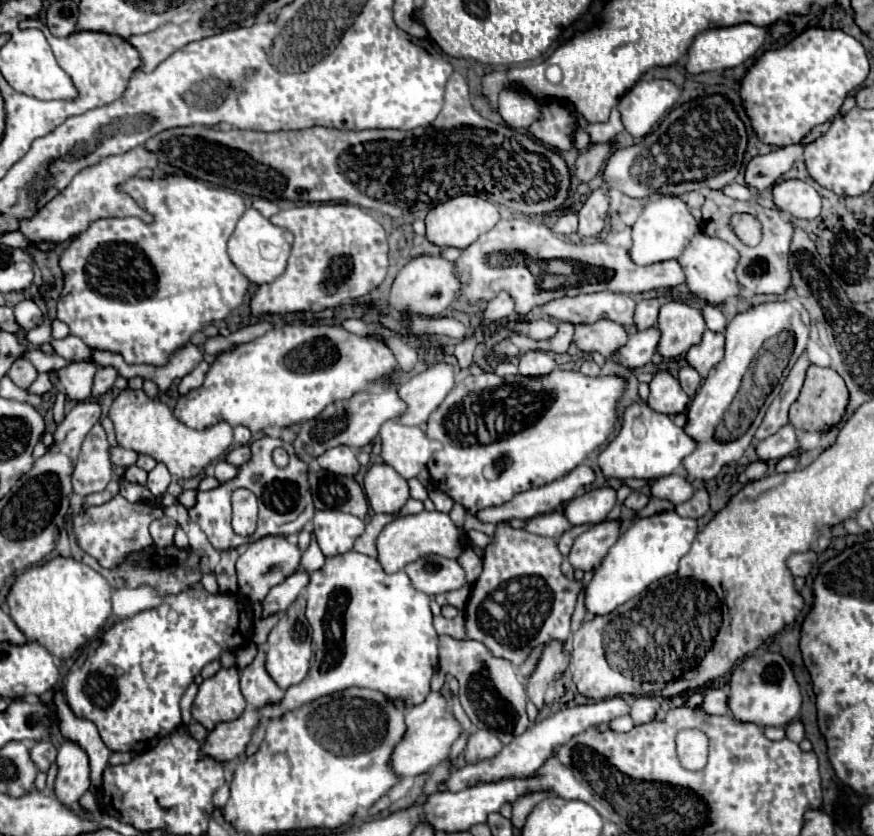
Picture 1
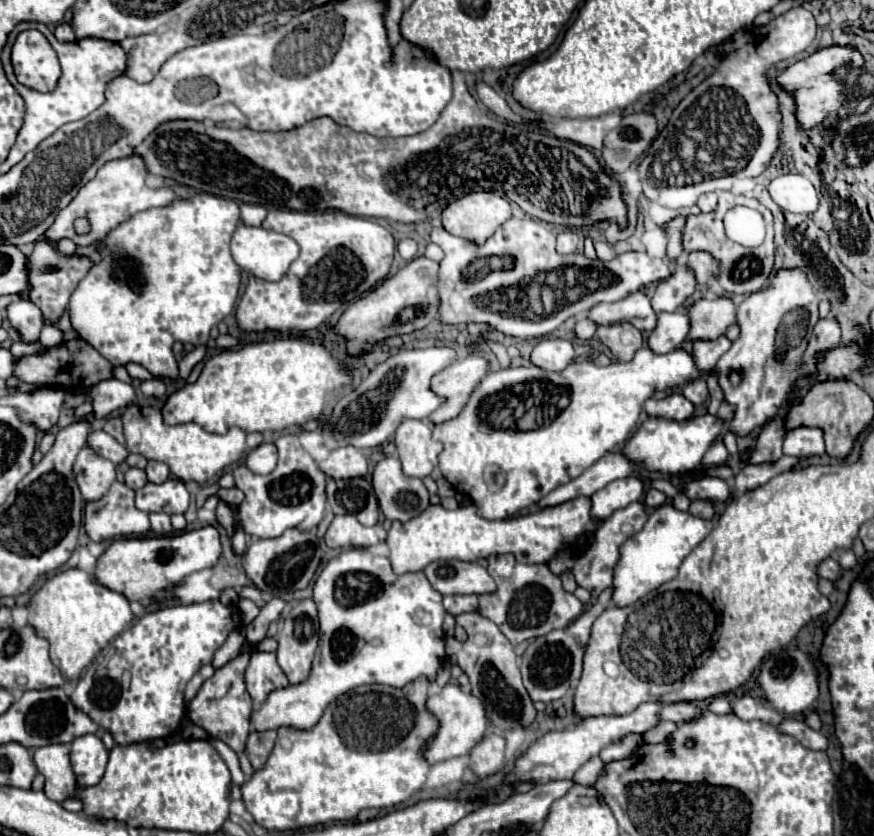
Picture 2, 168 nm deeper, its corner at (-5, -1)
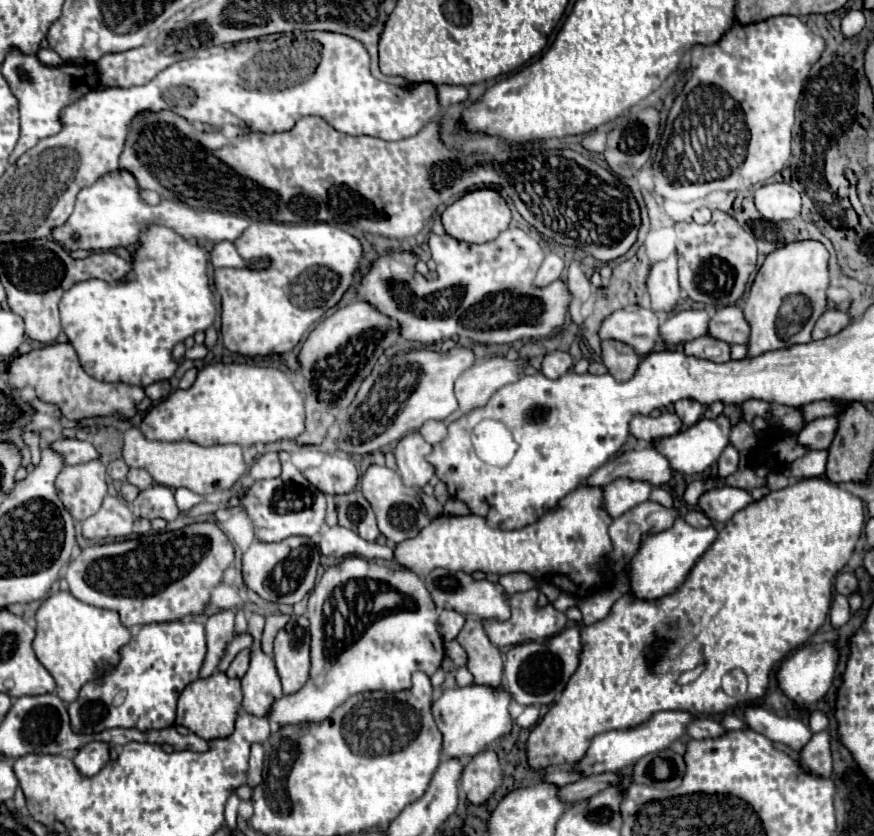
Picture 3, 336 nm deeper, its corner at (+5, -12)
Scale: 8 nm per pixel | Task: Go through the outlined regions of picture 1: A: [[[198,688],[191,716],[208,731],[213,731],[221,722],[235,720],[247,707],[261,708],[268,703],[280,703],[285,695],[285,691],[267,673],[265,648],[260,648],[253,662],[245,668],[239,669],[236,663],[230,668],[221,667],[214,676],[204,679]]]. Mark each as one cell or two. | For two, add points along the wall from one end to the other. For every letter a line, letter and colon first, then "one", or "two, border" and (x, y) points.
A: two, border (240, 669), (239, 689), (248, 706)

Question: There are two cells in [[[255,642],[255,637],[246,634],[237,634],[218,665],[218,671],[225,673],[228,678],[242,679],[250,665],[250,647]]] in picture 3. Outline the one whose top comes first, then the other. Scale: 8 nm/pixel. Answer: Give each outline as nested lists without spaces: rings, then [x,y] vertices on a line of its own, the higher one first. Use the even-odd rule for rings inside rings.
[[[250,633],[246,634],[237,634],[233,640],[230,641],[230,645],[226,648],[226,652],[218,665],[218,671],[225,673],[228,671],[228,667],[231,662],[233,662],[234,658],[240,653],[242,650],[250,649],[251,645],[255,642],[255,637],[250,635]]]
[[[250,649],[242,650],[236,658],[234,658],[233,662],[231,662],[228,667],[228,671],[225,672],[228,678],[238,678],[242,679],[245,676],[246,671],[250,665]]]

